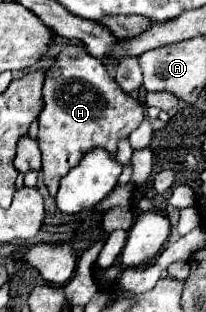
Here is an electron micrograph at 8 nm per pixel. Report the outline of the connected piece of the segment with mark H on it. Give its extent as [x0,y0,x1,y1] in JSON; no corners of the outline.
[37,44,143,196]

